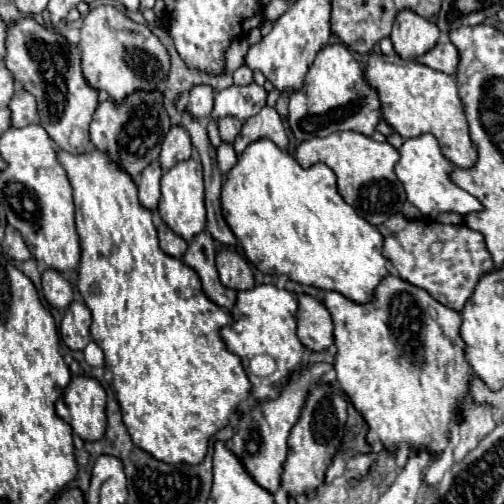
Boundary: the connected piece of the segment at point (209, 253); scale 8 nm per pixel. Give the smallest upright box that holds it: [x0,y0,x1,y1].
[182,232,236,310]

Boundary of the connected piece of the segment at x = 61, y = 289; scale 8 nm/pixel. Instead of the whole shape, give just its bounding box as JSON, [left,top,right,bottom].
[42,268,72,308]

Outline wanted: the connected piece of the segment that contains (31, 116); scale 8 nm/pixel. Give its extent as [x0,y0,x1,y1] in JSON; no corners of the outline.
[10,88,38,128]

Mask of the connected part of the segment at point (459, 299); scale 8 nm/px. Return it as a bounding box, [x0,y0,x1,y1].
[378,214,494,312]

